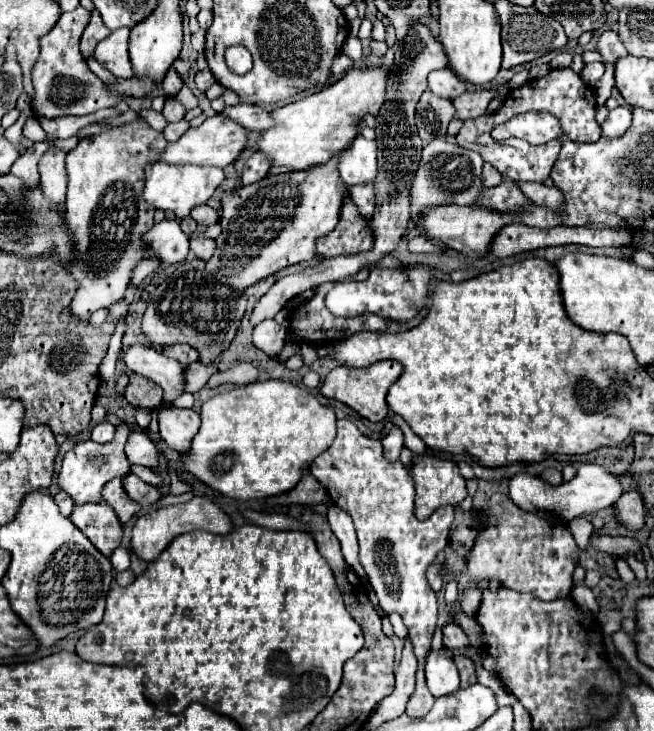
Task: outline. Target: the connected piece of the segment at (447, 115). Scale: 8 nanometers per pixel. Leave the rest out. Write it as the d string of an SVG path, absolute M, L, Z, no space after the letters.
M425 91L417 103L415 125L423 141L433 141L445 137L449 121L455 117L455 109L449 99L437 97L431 91Z

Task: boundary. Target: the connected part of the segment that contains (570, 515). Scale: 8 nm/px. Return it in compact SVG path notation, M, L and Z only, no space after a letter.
M581 463L577 469L577 475L569 481L569 483L561 483L559 487L551 487L547 483L543 483L539 477L527 475L527 473L517 473L511 483L509 483L509 497L521 507L521 509L529 509L529 511L539 511L541 515L545 511L551 511L555 515L559 515L563 521L571 521L579 515L587 515L587 513L595 513L599 509L611 507L613 501L617 501L623 495L623 487L619 481L619 475L601 463Z

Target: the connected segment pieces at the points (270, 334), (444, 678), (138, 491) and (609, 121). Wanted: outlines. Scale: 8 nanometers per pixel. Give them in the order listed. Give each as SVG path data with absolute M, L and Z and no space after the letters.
M265 319L253 329L253 343L267 355L279 355L285 345L287 331L275 319Z
M431 651L425 663L425 677L429 691L435 697L449 695L459 689L459 673L453 659L441 655L439 651Z
M129 473L127 477L123 477L123 487L125 487L127 495L129 495L133 501L137 501L139 505L153 505L153 503L159 501L159 497L161 497L161 493L159 493L153 485L141 481L141 479L139 479L137 475L133 475L133 473Z
M617 107L617 109L609 111L609 117L601 125L603 137L605 139L621 137L629 129L629 123L631 123L631 111L627 107Z

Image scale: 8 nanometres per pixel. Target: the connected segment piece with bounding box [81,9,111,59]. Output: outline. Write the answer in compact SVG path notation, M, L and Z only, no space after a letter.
M97 9L91 11L91 19L89 19L89 23L87 23L87 27L85 27L83 35L81 35L81 53L83 53L83 57L87 59L89 55L93 55L95 45L97 45L101 39L105 39L109 33L111 33L111 31L109 31L107 25L101 21L101 15L97 13Z

